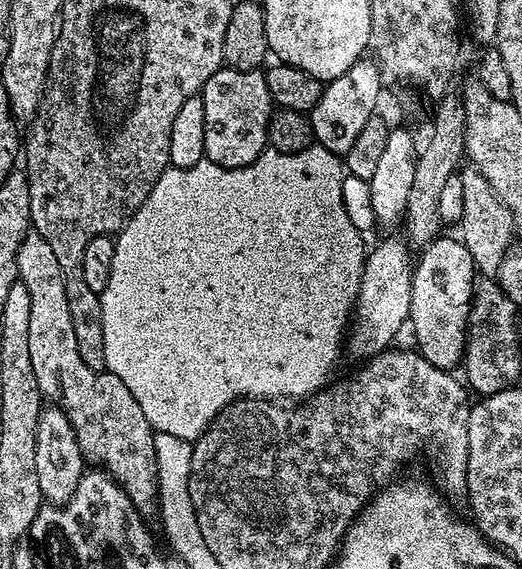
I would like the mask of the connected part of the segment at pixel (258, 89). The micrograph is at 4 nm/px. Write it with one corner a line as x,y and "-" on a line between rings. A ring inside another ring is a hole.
222,66
209,81
203,83
205,159
219,168
250,165
269,146
267,126
271,124
273,100
262,70
241,72

